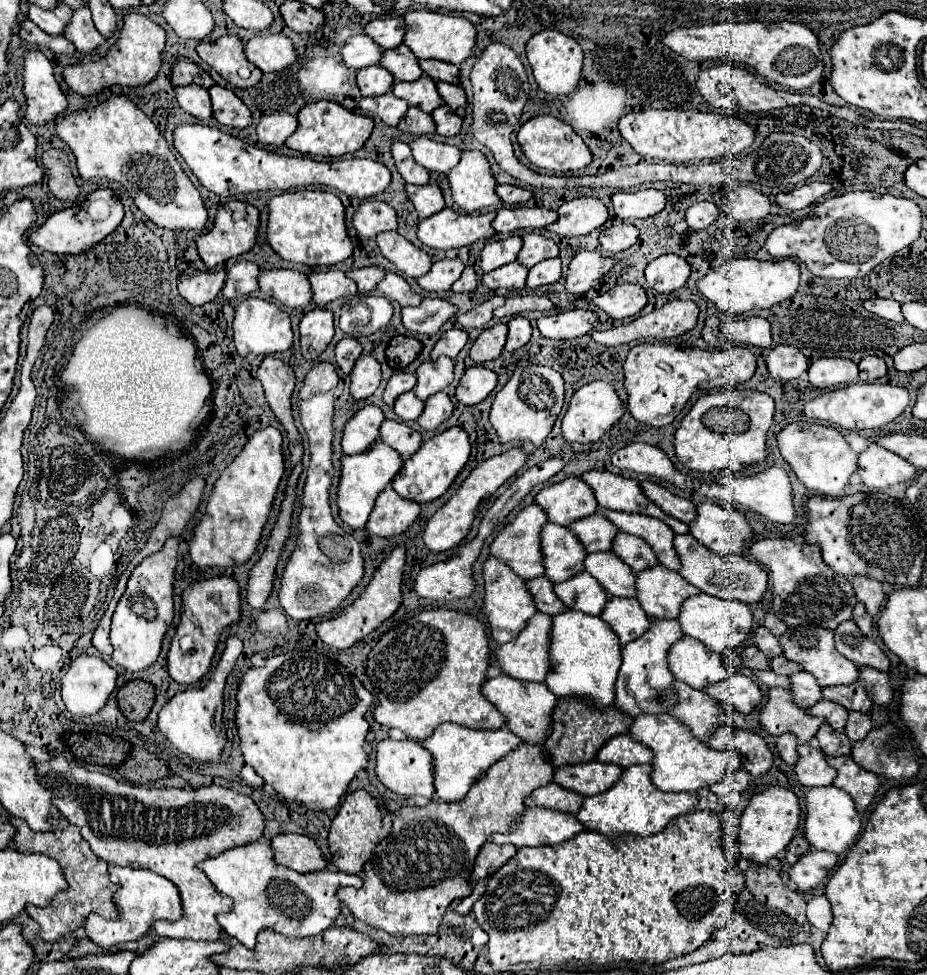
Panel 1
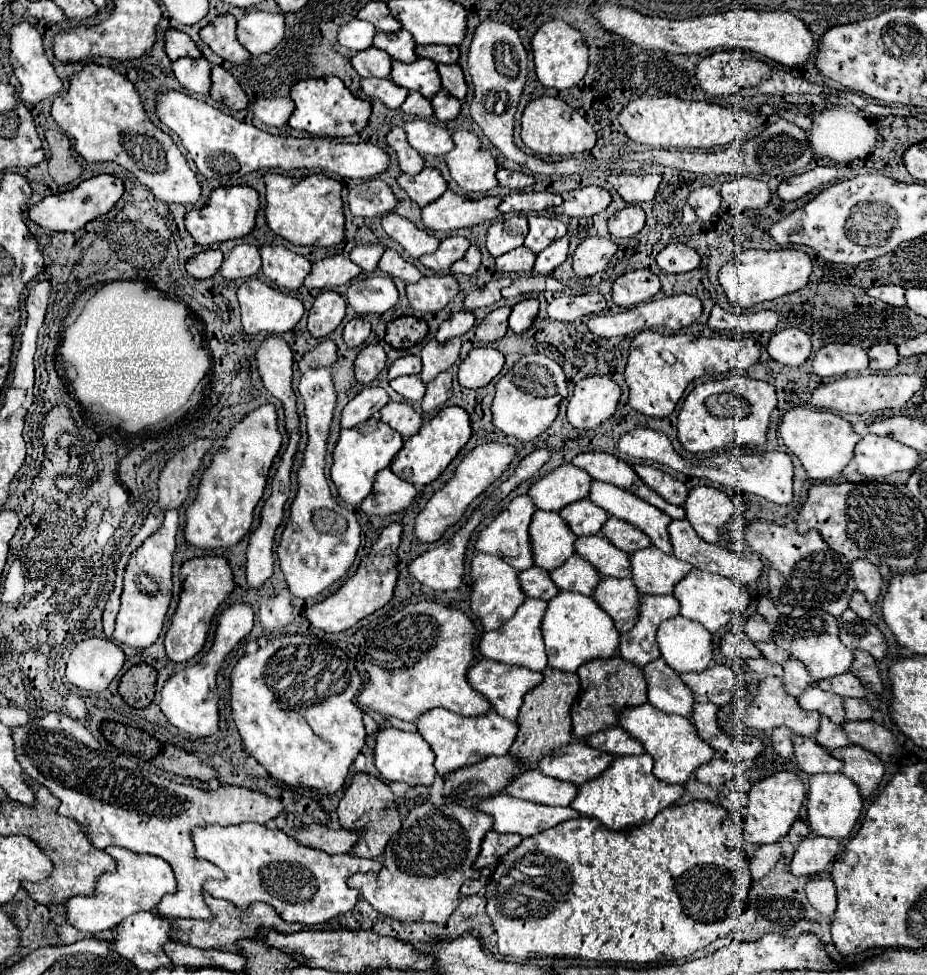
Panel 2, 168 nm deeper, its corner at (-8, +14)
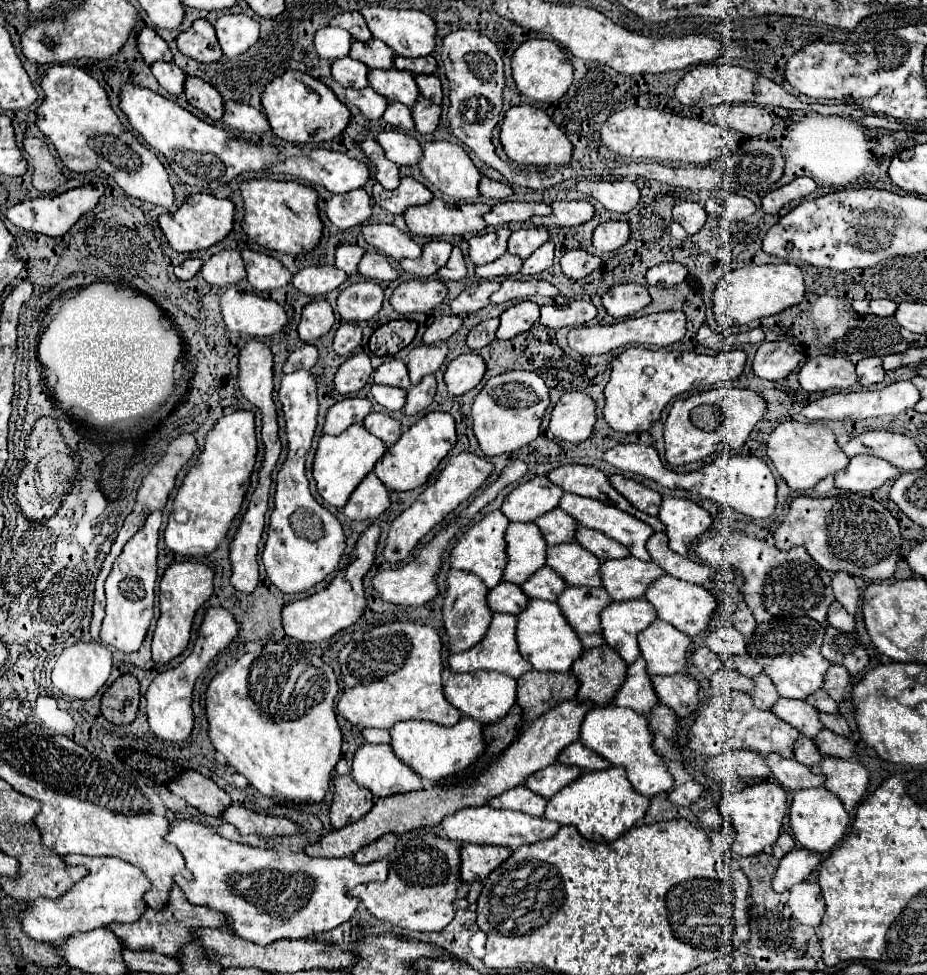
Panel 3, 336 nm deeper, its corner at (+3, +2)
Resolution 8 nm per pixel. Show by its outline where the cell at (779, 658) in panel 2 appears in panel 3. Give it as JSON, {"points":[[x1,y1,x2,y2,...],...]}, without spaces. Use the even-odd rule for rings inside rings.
{"points":[[738,655,738,657,732,657,734,661,734,669,740,673,740,675,746,675,746,677,754,677,758,673,762,673,762,665,754,663,752,657,746,657,746,655]]}

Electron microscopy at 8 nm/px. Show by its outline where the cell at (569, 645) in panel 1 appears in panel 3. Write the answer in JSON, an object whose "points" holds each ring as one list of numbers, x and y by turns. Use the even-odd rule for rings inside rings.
{"points":[[530,599,526,609,520,611,516,625,516,643,520,655,536,669,536,671,568,671,572,663,582,655,584,647,578,645,578,637,574,637,574,631,570,625,566,625,562,611,556,607,556,603,542,601,542,599]]}

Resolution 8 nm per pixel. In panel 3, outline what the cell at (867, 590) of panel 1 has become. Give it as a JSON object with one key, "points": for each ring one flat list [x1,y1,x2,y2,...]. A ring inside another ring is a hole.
{"points":[[834,573,832,577,832,591,834,591,834,597,836,601,850,613,854,615,858,611,858,601,860,601,860,591,854,583,854,579,848,575,848,573]]}

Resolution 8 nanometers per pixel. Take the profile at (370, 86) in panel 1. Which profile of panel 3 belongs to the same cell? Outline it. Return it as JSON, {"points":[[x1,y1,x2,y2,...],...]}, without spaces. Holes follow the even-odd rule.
{"points":[[342,57,332,63,332,77,344,87,352,87,352,89,366,87,368,85,366,73,368,73,368,67,350,57]]}

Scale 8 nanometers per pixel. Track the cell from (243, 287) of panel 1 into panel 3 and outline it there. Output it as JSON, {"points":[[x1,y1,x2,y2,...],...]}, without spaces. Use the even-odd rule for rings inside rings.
{"points":[[234,249,220,251,212,255,200,269,200,275,206,283,218,285,218,287,228,287,236,285,246,277,246,269,242,263,242,257]]}

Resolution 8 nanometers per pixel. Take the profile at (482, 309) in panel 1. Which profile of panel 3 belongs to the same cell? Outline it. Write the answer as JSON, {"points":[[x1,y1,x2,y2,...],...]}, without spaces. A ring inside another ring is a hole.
{"points":[[482,281,478,285,470,285,466,287,456,299,452,299,450,309,454,315,464,315,464,313,472,313,478,311,482,307,490,305,490,295,500,289,498,281]]}

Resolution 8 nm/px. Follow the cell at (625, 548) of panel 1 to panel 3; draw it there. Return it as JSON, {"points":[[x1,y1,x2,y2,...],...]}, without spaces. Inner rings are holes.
{"points":[[578,527,576,531,576,541,588,549,590,553,594,553,600,561,604,559,622,559,626,557,626,547,618,545,616,541,610,541,604,533,598,533,594,529,586,529,586,527]]}

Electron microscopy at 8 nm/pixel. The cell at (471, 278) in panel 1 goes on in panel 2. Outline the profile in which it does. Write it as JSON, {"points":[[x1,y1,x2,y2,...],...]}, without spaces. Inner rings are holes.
{"points":[[473,243,473,245,467,249,467,255,465,255,461,261,453,263,451,273,455,273,455,275,473,275,473,273,479,269,479,265,481,265,481,251,479,251,479,247]]}

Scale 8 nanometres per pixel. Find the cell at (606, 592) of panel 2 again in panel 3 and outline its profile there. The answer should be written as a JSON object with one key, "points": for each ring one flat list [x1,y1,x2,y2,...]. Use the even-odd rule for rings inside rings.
{"points":[[566,587,556,603,582,641,582,647,590,649,604,643,600,611,610,605,610,601,612,599,602,587]]}

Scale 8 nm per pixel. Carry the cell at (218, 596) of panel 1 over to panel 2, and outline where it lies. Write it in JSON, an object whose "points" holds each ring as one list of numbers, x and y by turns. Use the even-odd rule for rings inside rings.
{"points":[[223,557,191,559,191,561,183,563,181,575,185,581,183,581,181,597,179,597,179,607,171,619,169,631,165,633,165,651,167,651,167,657,175,663,187,663,205,647,207,633,209,633,209,627,211,627,211,621,213,621,217,607,235,589,231,565]]}

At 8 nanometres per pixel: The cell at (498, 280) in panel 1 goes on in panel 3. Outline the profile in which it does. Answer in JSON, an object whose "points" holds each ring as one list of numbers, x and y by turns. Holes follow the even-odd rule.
{"points":[[504,253,502,257,498,257,492,263,486,265,478,265,476,267,476,275,482,279,490,279,490,277,510,277,516,275,522,267,522,259,518,255,512,253]]}

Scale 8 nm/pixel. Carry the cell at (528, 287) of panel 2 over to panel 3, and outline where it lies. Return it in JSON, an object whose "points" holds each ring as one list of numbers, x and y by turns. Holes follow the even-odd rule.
{"points":[[504,279,498,293,490,295,492,303,506,303,506,301,522,301,530,295,540,293,540,281,520,281,520,279]]}

